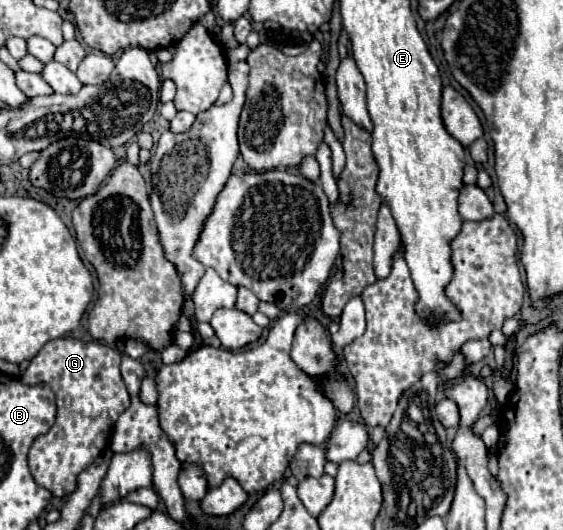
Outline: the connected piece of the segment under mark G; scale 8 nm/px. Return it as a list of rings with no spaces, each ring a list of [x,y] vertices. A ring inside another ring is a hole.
[[[73,337],[49,341],[21,375],[25,385],[45,383],[57,397],[57,419],[49,433],[29,449],[33,479],[55,497],[65,497],[77,487],[77,475],[111,443],[117,417],[129,407],[131,397],[121,377],[121,353],[99,341],[84,343]],[[105,361],[105,365],[103,365]]]

